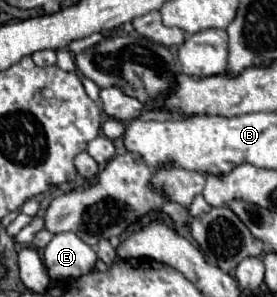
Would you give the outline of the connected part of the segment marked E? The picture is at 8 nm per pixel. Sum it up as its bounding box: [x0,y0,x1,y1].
[44,233,96,279]

